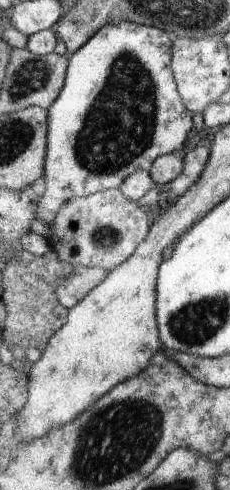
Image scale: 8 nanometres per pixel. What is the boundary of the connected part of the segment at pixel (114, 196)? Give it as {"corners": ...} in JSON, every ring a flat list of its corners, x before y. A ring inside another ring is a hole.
{"corners":[[109,189,65,202,61,212,57,212,54,226,49,226,54,234,47,241,61,262,73,267,102,268,111,273,135,254,141,242,145,242,150,224,146,210,137,206,137,201,125,198,120,189]]}

